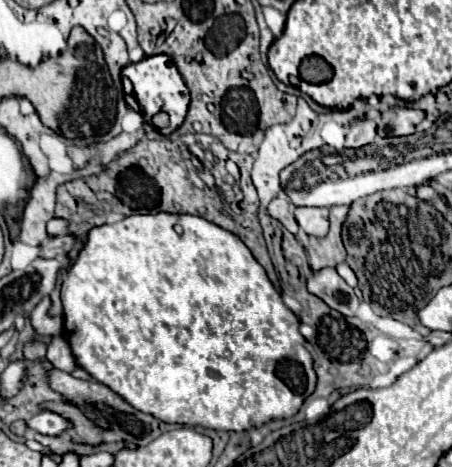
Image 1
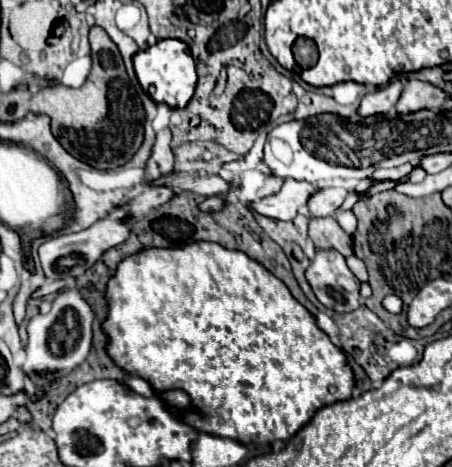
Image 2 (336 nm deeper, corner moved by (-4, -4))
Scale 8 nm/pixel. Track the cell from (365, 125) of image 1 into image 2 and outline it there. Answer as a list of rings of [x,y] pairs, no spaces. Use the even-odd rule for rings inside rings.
[[[392,80],[388,86],[384,88],[378,88],[376,92],[372,94],[366,94],[362,98],[362,104],[360,104],[360,114],[362,116],[372,116],[372,114],[388,114],[398,98],[400,98],[400,92],[402,92],[402,80]]]

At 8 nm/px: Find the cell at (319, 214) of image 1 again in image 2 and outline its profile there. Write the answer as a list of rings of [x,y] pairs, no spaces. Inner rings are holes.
[[[322,188],[308,200],[310,216],[334,216],[346,198],[346,188]]]

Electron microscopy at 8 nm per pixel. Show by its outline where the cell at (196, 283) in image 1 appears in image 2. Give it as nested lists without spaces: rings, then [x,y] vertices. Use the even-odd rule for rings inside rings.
[[[196,242],[178,250],[144,250],[142,254],[134,254],[134,258],[126,258],[126,262],[118,264],[114,278],[106,286],[106,294],[108,294],[108,306],[110,306],[108,318],[106,318],[106,334],[110,334],[108,354],[126,372],[146,378],[156,392],[172,390],[172,388],[180,388],[188,392],[188,396],[192,398],[192,406],[198,412],[198,414],[192,412],[188,416],[188,422],[200,432],[220,436],[220,438],[230,438],[240,444],[258,444],[258,446],[272,444],[274,440],[288,440],[290,436],[294,436],[304,424],[310,422],[310,418],[320,408],[352,398],[352,388],[356,382],[344,352],[330,342],[328,334],[324,334],[318,328],[314,316],[290,294],[290,290],[282,280],[278,280],[262,264],[254,262],[240,250],[226,250],[214,242]]]

